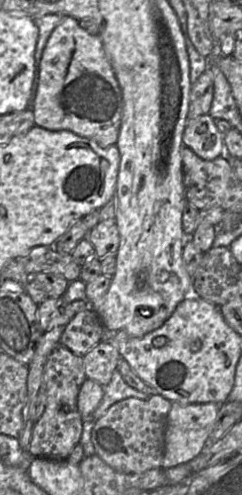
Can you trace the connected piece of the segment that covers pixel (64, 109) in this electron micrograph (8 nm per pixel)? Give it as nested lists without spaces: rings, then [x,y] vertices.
[[[63,17],[45,45],[39,80],[33,82],[28,108],[33,111],[38,127],[69,131],[103,148],[117,144],[123,112],[122,91],[99,34],[88,33],[74,17]]]

